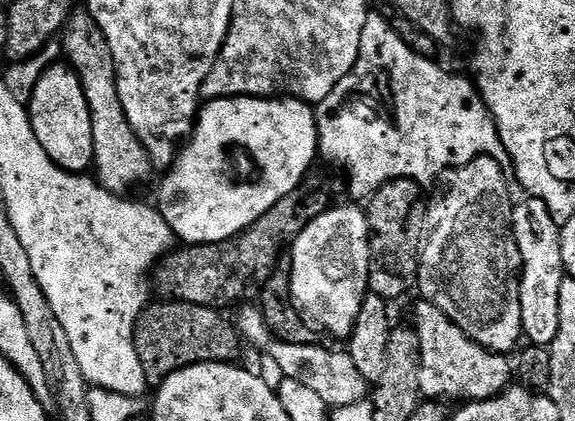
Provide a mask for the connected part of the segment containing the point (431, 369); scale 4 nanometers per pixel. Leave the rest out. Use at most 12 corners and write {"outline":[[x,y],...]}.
{"outline":[[421,299],[421,397],[489,400],[514,380],[507,355],[476,344]]}

